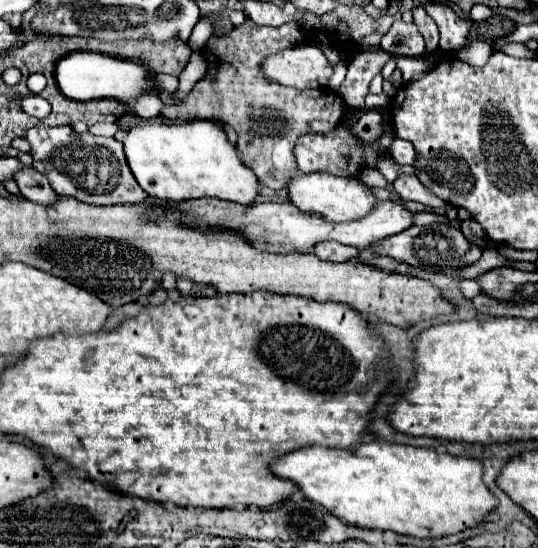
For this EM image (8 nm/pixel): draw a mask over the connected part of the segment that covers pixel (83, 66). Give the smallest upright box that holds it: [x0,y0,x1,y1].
[57,52,161,120]

